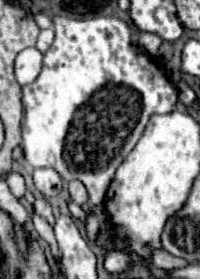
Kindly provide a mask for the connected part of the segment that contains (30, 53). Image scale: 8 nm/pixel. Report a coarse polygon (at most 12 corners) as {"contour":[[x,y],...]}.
{"contour":[[26,48],[16,56],[16,80],[24,86],[38,78],[42,52]]}

